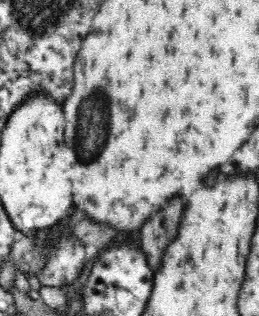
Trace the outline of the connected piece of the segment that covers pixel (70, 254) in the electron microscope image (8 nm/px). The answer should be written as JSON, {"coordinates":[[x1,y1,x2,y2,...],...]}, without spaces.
{"coordinates":[[72,214,26,236,34,246,43,246,43,265,35,275,44,286,60,287,75,281,87,261,84,243,74,235,70,218]]}

